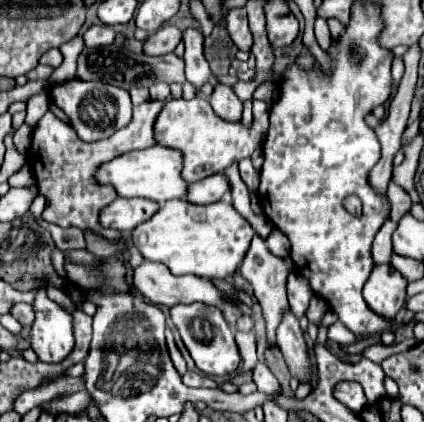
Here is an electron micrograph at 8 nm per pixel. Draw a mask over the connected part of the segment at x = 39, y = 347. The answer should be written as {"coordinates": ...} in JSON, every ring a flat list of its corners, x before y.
{"coordinates":[[39,290,33,308,37,318,29,336,31,348,41,362,61,362,75,346,71,314,51,302,45,290]]}

